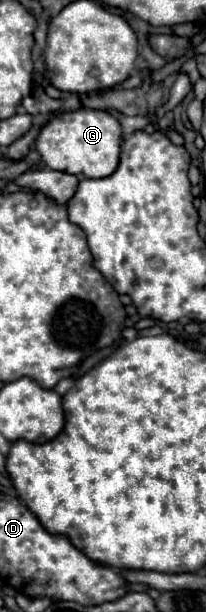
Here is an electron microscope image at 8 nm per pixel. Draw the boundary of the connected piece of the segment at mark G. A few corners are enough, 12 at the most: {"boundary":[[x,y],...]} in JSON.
{"boundary":[[107,111],[55,115],[35,149],[49,169],[89,179],[119,165]]}

